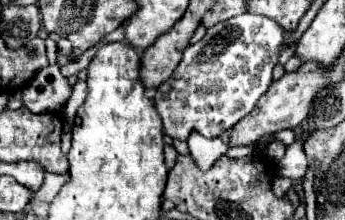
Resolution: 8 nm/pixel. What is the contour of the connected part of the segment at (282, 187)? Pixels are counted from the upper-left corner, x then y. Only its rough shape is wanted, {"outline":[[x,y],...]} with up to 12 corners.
{"outline":[[276,176],[272,188],[276,196],[284,196],[296,182],[286,176]]}

